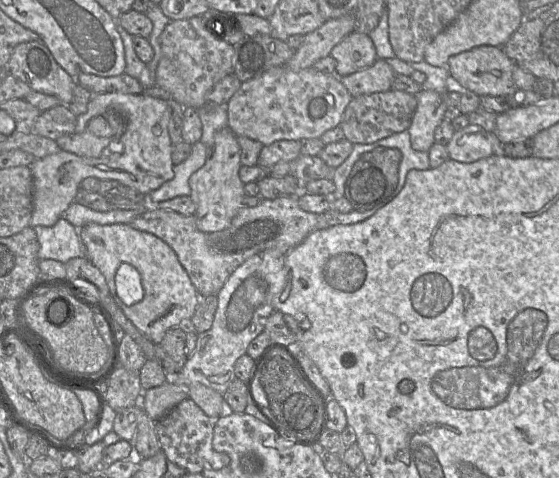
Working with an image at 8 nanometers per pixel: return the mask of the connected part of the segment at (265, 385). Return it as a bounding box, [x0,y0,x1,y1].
[248,348,321,443]

